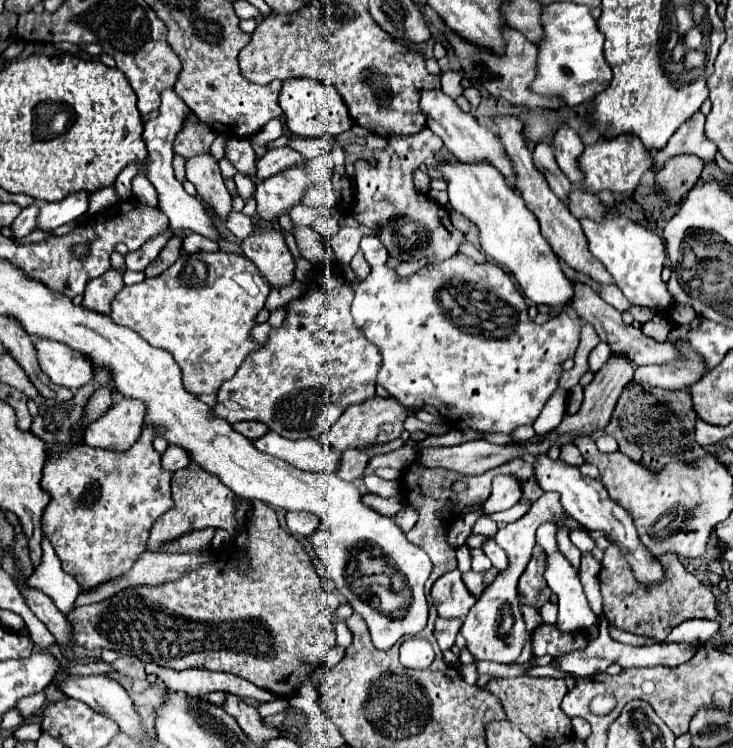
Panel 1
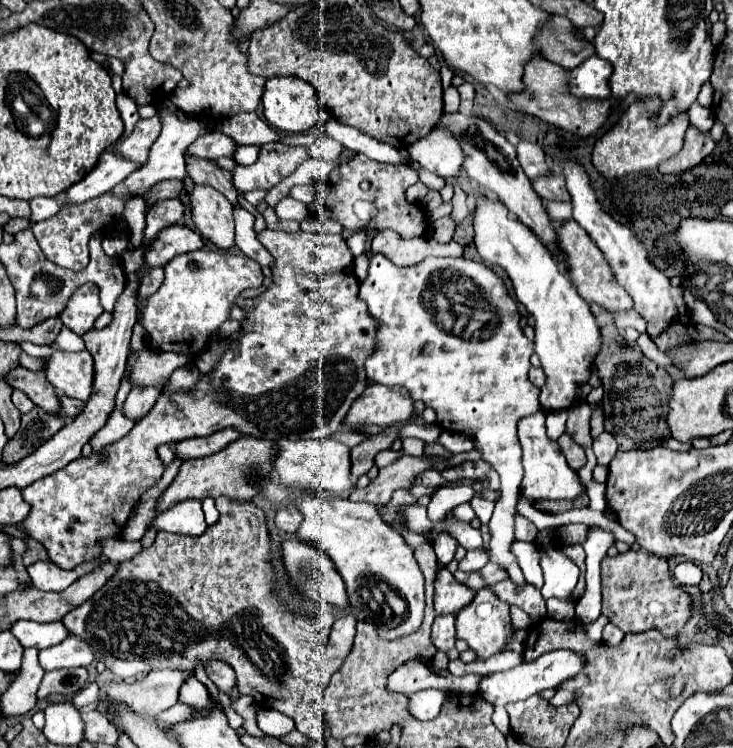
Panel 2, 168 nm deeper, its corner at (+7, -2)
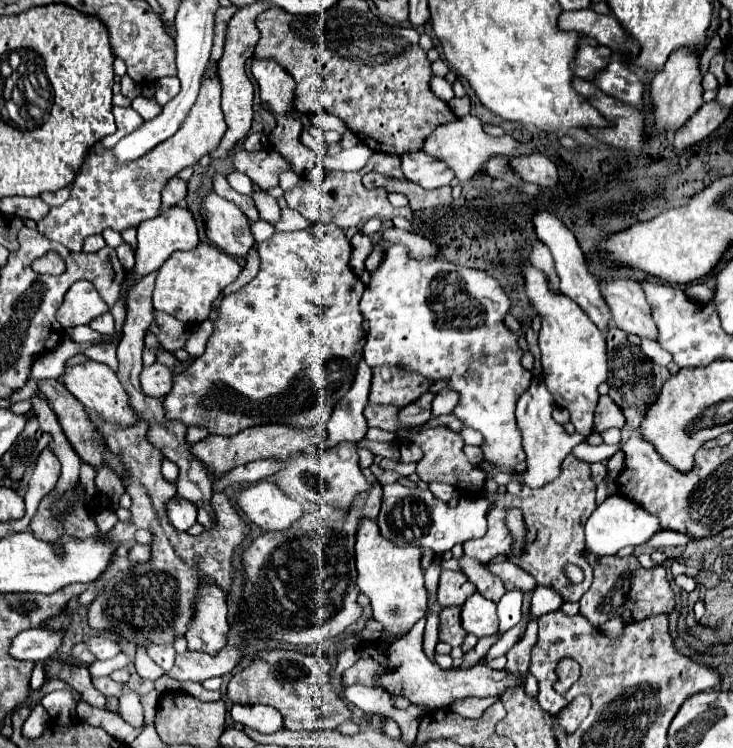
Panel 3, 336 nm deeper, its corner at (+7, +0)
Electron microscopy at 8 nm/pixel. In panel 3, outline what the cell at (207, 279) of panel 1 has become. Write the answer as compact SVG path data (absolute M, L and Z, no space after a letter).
M198 243L190 251L176 251L158 269L156 287L154 287L154 295L152 295L154 307L158 311L174 315L176 319L180 319L184 323L198 325L210 315L210 307L212 307L214 299L220 297L220 291L226 285L230 285L232 281L236 281L240 271L242 271L242 267L236 263L236 259L222 253L212 243Z

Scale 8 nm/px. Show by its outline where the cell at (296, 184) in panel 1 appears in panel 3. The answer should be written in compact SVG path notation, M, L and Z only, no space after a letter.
M232 173L232 175L228 175L228 183L230 183L232 189L236 189L238 193L244 193L244 195L250 195L252 189L254 189L252 181L244 173Z

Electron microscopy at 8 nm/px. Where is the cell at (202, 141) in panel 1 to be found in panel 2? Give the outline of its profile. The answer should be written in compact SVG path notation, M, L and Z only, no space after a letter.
M186 155L186 169L188 169L188 175L192 177L194 183L206 183L206 185L218 187L218 191L224 193L230 199L230 203L238 205L236 203L238 201L236 199L238 191L232 185L232 175L227 170L224 171L218 167L216 161L194 157L194 155Z

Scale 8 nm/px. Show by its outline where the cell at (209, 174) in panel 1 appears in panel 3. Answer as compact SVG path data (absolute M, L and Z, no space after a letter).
M210 193L202 203L202 217L206 223L206 235L216 247L220 247L230 257L242 257L242 259L248 257L248 251L254 247L256 241L250 231L248 217L236 205L232 205L230 201L226 201L224 197L220 197L216 193Z

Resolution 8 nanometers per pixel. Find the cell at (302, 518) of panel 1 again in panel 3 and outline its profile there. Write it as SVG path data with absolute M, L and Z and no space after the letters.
M260 481L240 489L236 495L236 505L264 531L280 531L304 515L302 505L270 481Z

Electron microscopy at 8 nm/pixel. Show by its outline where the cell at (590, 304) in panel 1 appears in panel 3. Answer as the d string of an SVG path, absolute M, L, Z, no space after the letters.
M602 395L598 401L598 407L596 407L596 413L594 413L594 429L598 433L602 433L610 427L622 429L624 425L626 425L626 421L624 421L622 409L608 395Z

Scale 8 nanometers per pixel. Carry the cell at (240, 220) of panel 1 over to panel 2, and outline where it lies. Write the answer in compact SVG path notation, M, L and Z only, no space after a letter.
M270 229L256 233L256 237L276 259L274 285L258 297L258 305L248 311L246 317L250 325L242 325L242 335L238 335L234 347L222 355L220 363L210 373L200 377L196 391L188 397L186 393L172 393L172 403L160 395L150 413L120 441L106 445L100 453L92 453L90 457L78 457L68 467L21 490L23 499L32 505L32 511L18 527L24 535L40 541L50 561L58 567L74 569L82 563L100 559L102 541L122 533L142 495L162 479L164 463L156 455L158 445L204 437L222 427L236 427L246 435L268 441L326 439L338 431L350 403L368 387L364 363L376 349L378 323L364 303L356 299L358 281L352 269L354 257L344 237L306 231L288 235Z

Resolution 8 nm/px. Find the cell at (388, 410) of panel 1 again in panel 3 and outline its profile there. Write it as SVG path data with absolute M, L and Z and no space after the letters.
M374 367L370 403L392 403L398 407L406 407L416 401L426 389L418 389L420 385L414 379L408 379L412 371L402 367Z

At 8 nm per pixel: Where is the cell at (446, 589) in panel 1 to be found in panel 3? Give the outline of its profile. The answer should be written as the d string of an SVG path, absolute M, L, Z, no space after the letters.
M442 571L440 587L438 587L438 603L442 607L448 605L464 605L464 601L476 593L476 587L464 577L460 571Z

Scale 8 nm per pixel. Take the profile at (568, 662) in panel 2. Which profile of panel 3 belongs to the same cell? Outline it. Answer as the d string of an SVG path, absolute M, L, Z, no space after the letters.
M428 609L422 621L418 621L418 625L414 625L414 629L408 631L406 637L402 637L400 641L394 641L394 643L390 645L386 669L374 677L374 687L378 687L378 689L390 693L392 697L406 697L412 705L424 707L426 711L438 711L438 709L446 709L446 707L450 707L454 701L460 701L460 699L466 699L466 697L492 697L492 695L502 695L502 693L508 691L510 687L520 687L520 685L522 685L524 675L510 675L506 669L504 669L504 671L494 671L494 669L490 669L488 665L476 665L476 667L470 667L470 669L462 669L462 667L460 667L460 669L458 669L458 667L442 669L436 661L428 659L428 655L424 653L424 647L422 647L422 633L424 633L424 623L426 623L427 615Z

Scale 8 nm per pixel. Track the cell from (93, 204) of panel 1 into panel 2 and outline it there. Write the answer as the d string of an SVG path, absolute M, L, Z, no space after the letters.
M164 111L162 113L162 133L160 137L156 139L156 143L152 145L150 149L150 157L148 157L148 163L134 171L132 175L128 175L128 179L124 179L122 183L118 183L110 193L116 195L118 199L126 199L126 197L136 197L136 195L146 195L146 191L156 185L158 181L164 181L164 179L178 179L178 181L184 181L188 177L186 173L186 163L184 163L184 153L188 149L188 145L192 145L200 135L210 131L210 128L206 128L201 121L197 119L189 119L187 121L180 121L177 117L174 117L172 113Z

